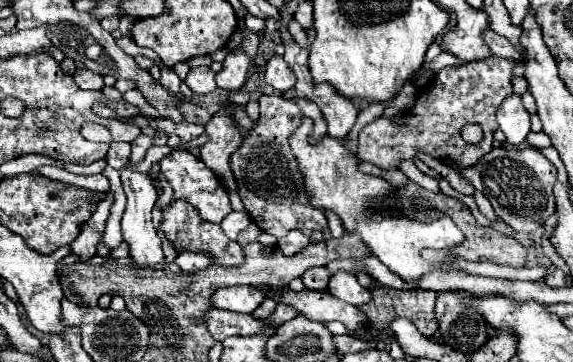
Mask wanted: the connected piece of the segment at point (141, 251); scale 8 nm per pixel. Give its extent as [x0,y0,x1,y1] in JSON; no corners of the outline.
[120,164,164,266]

